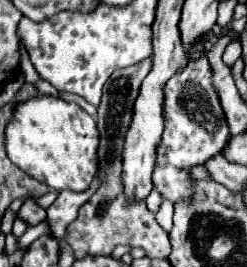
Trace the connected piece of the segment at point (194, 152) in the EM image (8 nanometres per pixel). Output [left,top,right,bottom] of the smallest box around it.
[153,54,231,204]

